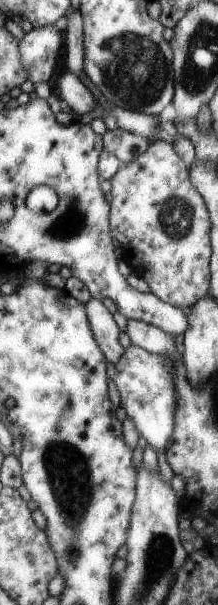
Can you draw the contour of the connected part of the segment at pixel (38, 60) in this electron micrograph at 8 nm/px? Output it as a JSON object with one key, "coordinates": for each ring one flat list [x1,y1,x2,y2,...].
{"coordinates":[[57,24,34,28,25,33,19,41,20,57,29,73,29,79,35,84,54,80,59,50,63,48,63,38]]}

